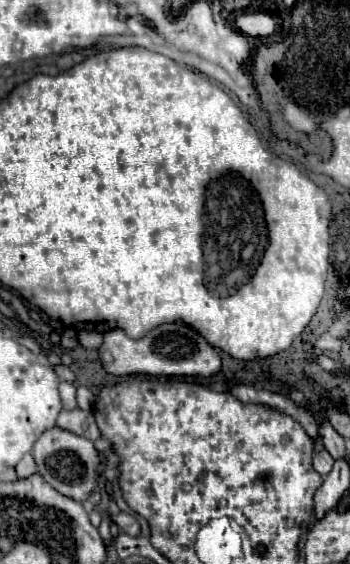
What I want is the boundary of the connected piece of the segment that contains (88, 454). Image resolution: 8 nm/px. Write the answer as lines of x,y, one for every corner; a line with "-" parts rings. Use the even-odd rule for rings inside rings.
51,428
41,434
41,438
33,446
33,458
37,462
37,472
63,496
75,498
77,502
87,500
87,496
93,490
95,478
97,478
97,464
99,454
87,438
81,438
69,430
63,428

